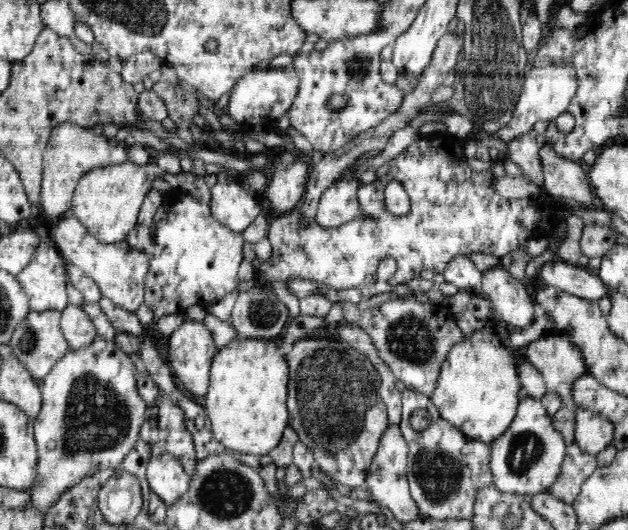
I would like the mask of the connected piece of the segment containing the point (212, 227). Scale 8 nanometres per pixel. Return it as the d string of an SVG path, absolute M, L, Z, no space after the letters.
M172 190L164 194L153 221L156 226L154 241L149 227L139 224L126 238L135 248L149 253L150 270L144 303L153 310L152 322L157 323L166 314L184 313L193 304L217 303L237 288L239 266L244 259L243 235L215 220L205 202L199 202L186 191Z

